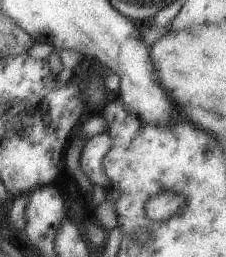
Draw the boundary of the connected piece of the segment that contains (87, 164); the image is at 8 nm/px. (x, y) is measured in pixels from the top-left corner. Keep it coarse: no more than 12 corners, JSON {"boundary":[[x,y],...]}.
{"boundary":[[108,132],[85,144],[80,166],[94,186],[110,184],[103,160],[112,148]]}

